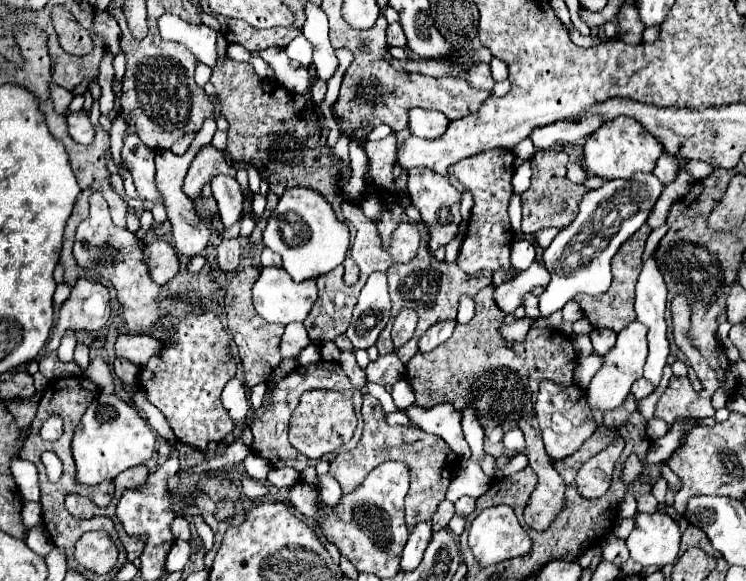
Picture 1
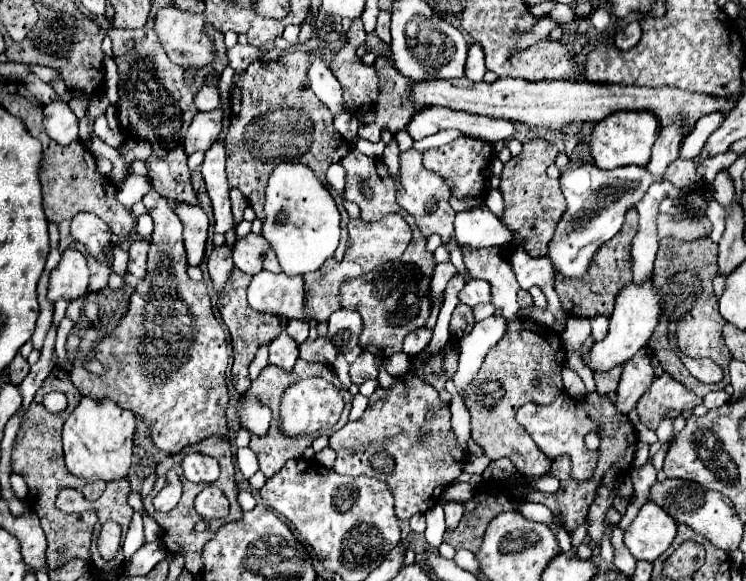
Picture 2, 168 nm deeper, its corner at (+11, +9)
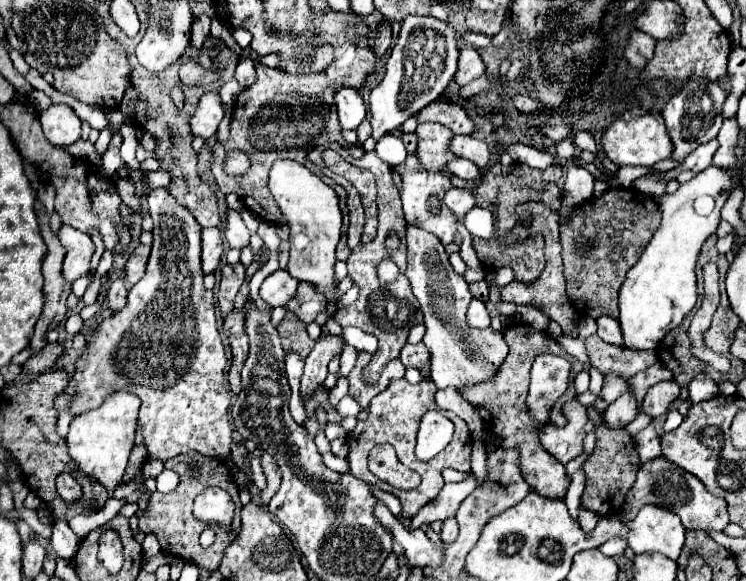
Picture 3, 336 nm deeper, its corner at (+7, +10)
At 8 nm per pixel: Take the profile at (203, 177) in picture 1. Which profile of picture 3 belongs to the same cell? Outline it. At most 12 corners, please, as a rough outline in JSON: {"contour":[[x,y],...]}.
{"contour":[[218,90],[206,92],[190,120],[192,134],[210,138],[224,108]]}

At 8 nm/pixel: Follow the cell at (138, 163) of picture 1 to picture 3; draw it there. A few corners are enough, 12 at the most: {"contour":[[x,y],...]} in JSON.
{"contour":[[146,198],[148,266],[74,370],[70,414],[140,396],[150,458],[230,452],[202,228]]}

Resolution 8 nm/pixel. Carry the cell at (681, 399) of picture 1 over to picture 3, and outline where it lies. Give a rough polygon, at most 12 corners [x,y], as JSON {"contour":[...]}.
{"contour":[[654,384],[644,398],[644,414],[658,418],[680,396],[680,386]]}

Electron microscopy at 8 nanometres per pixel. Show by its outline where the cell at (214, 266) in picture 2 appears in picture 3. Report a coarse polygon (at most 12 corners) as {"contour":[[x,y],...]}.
{"contour":[[242,264],[220,268],[218,306],[222,316],[232,312],[234,296],[244,282]]}

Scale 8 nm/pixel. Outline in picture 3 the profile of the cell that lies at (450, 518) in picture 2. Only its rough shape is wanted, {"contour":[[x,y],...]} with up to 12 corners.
{"contour":[[456,518],[444,520],[440,538],[446,544],[456,540]]}

